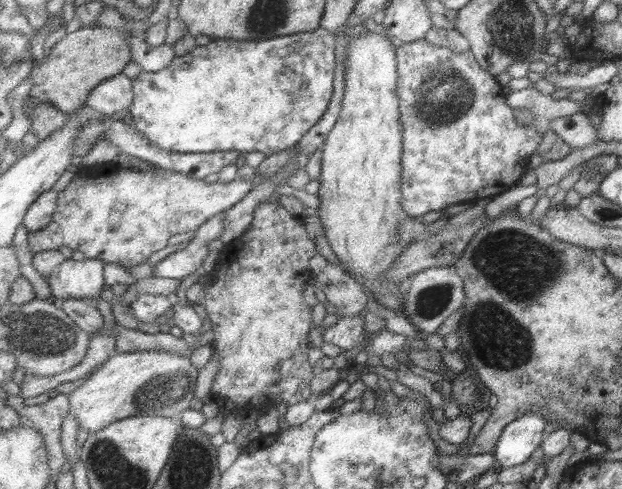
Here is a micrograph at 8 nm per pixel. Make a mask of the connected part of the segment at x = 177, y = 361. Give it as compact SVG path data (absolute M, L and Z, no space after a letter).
M138 350L112 355L84 382L69 393L69 416L78 418L80 428L89 434L125 418L144 415L167 415L177 421L183 410L190 410L196 399L198 369L190 356L166 350Z

